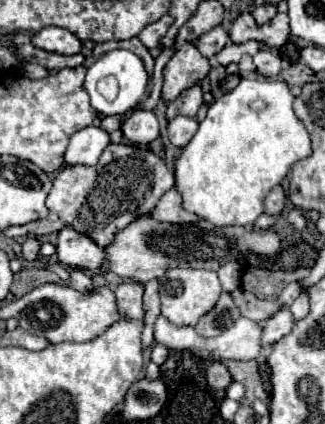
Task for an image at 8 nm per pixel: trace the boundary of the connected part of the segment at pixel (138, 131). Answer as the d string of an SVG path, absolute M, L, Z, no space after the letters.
M144 109L132 111L124 119L120 129L136 145L148 145L154 139L158 139L158 119L152 111L144 111Z

